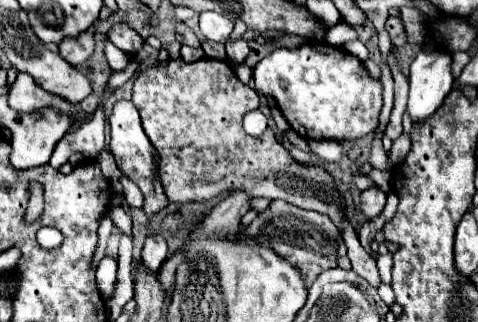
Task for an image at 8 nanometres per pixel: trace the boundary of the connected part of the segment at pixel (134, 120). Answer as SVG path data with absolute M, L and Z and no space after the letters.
M118 100L112 108L112 114L108 116L108 122L110 122L110 128L112 128L110 152L112 152L120 172L124 176L128 176L134 184L138 184L138 188L142 190L146 214L160 212L168 204L168 198L164 196L164 190L160 190L160 184L156 182L156 150L154 150L154 146L150 144L148 136L142 130L140 114L138 114L134 102L132 100Z

